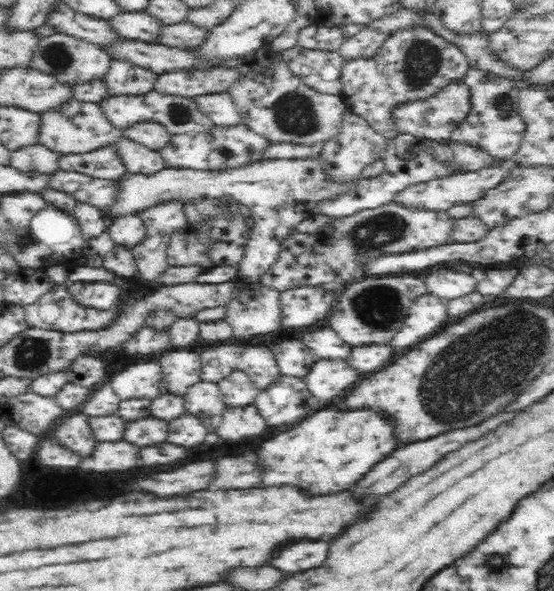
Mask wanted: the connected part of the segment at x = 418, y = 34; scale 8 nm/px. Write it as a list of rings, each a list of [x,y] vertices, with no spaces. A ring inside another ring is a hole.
[[[420,27],[398,30],[391,34],[372,58],[343,62],[340,78],[343,92],[340,96],[344,104],[348,105],[350,112],[366,119],[388,141],[403,134],[394,123],[394,112],[400,107],[400,103],[430,99],[438,95],[448,84],[461,82],[470,68],[467,56],[455,44],[446,42],[436,33]]]

